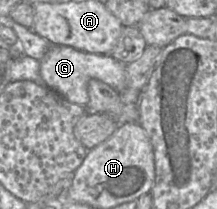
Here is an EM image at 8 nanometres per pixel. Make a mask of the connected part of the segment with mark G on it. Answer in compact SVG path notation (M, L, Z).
M51 45L39 62L39 74L42 84L56 91L70 102L86 106L89 101L88 83L91 79L100 80L121 92L126 87L126 64L117 61L110 54L93 54L77 50L70 46Z

